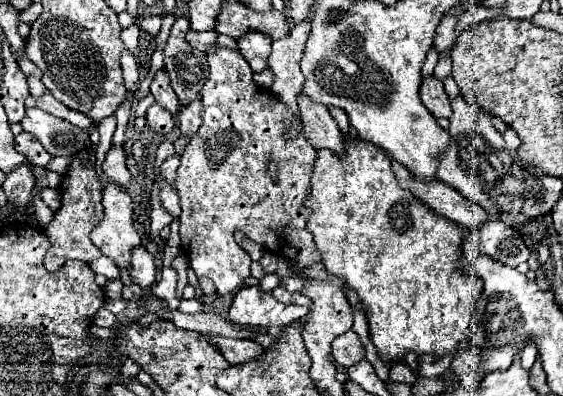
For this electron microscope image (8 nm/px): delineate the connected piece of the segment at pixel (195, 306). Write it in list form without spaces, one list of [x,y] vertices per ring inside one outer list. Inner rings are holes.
[[[193,298],[190,300],[181,300],[179,308],[183,313],[194,314],[200,312],[203,307],[202,298]]]

